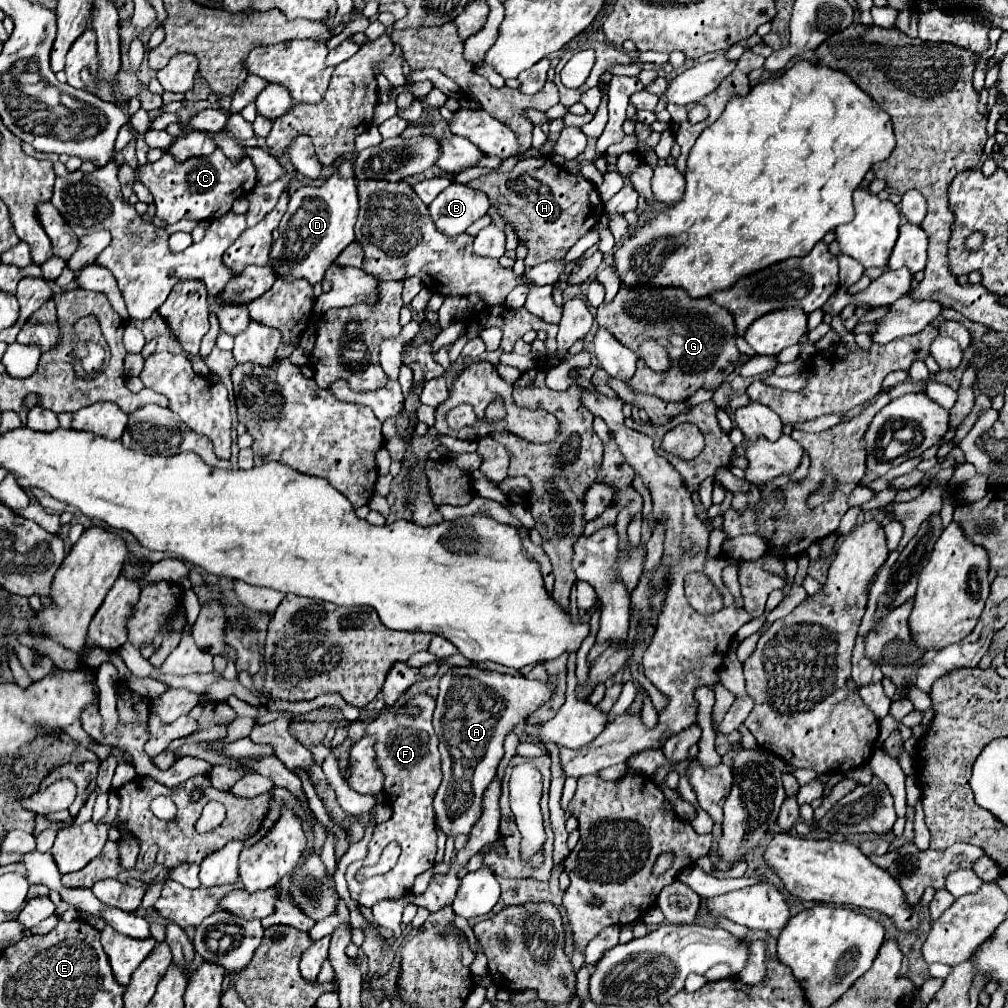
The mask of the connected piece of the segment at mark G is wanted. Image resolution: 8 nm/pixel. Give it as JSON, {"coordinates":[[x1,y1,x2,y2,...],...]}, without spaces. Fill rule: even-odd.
{"coordinates":[[621,286,621,290,617,292,617,296,611,302,603,302,597,308,595,318,597,318,599,326,607,328,623,346,627,346,633,352,637,352,641,342,645,342,645,340,657,340,669,352,671,366,665,372,651,370,639,358,637,370,635,370,631,382,627,382,627,386,631,386,631,390,643,392,643,394,653,394,665,402,681,402,701,386,711,388,711,390,719,388,721,382,725,380,725,376,735,370,737,360,739,360,739,350,735,348,735,342,733,342,733,336,735,336,733,316,725,308,717,306,711,298,687,298,685,290,661,288,661,286,657,286,657,288,655,286,637,286,635,290,627,290,627,286]]}

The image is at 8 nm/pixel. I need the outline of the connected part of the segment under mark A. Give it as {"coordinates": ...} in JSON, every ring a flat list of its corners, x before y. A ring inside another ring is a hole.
{"coordinates":[[455,666,449,668,439,682,437,708,433,714,435,734,439,736,439,752,443,762,443,782,433,798,433,810,437,814,437,826,445,836,469,834,471,826,479,820,483,810,483,790,495,778,495,770,499,760,503,758,503,740,509,732,513,732,519,724,525,724,527,718,543,706,543,702,551,700,555,694,557,682,541,682,529,680,527,676,511,676,499,674,491,670,481,670,477,666],[483,690,493,696,493,702,485,704],[451,708,457,710,455,728,451,730],[471,756,481,756,479,762,471,768]]}

